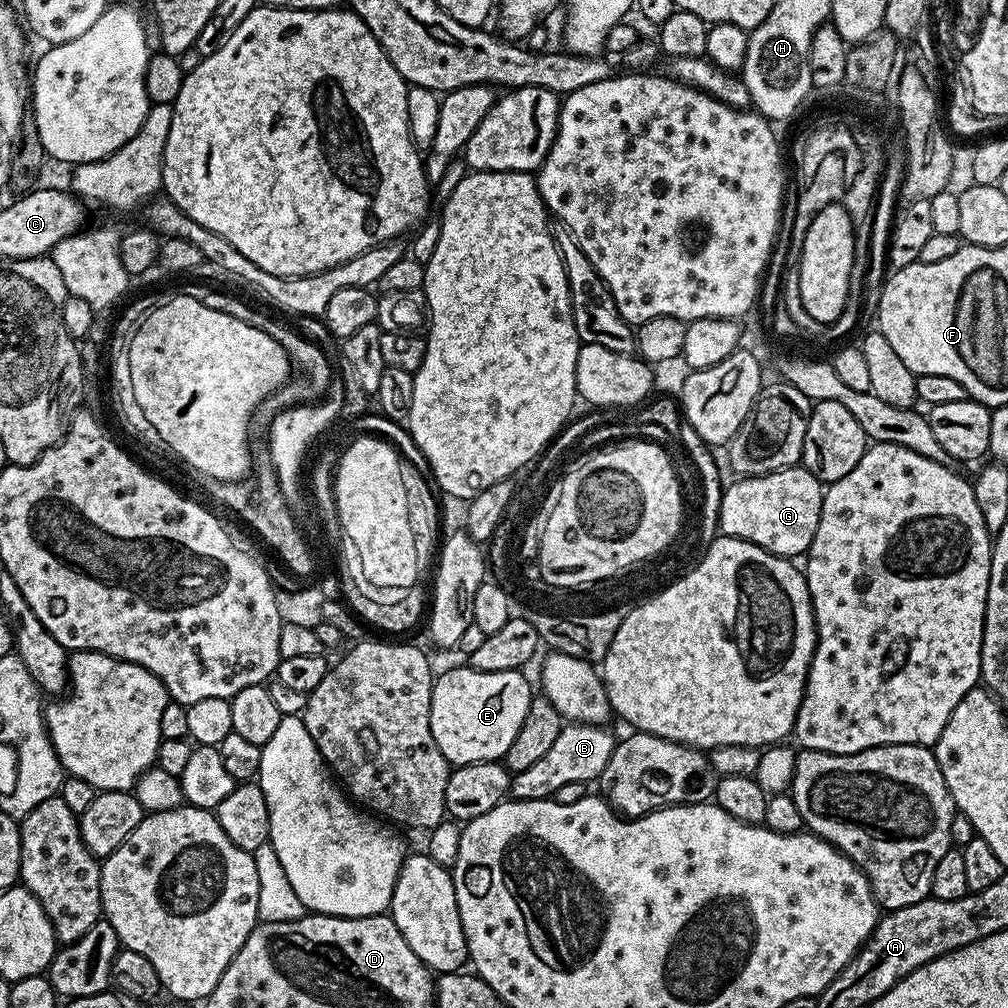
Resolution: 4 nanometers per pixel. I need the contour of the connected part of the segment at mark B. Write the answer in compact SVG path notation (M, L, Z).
M565 723L549 752L539 762L534 762L530 770L522 770L513 775L511 799L547 800L555 797L556 792L562 790L562 786L587 785L588 780L599 781L602 770L606 770L606 762L610 762L610 754L614 754L617 741L617 737L611 736L608 730L603 724Z

